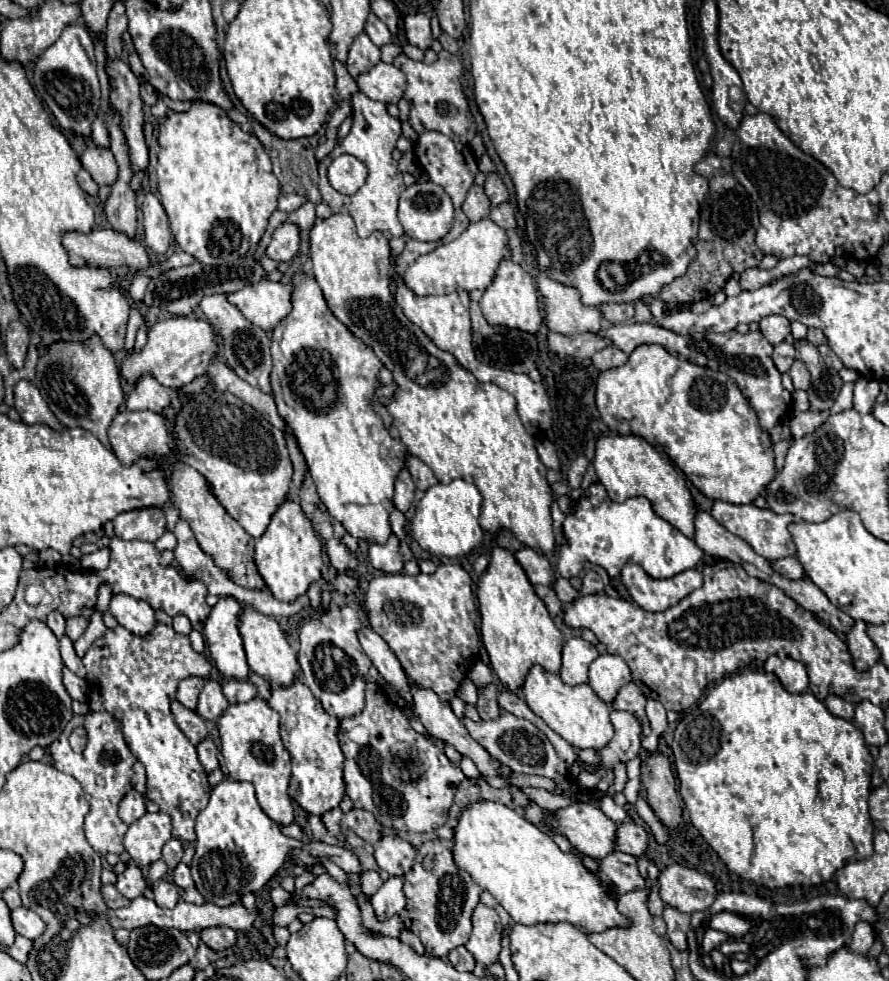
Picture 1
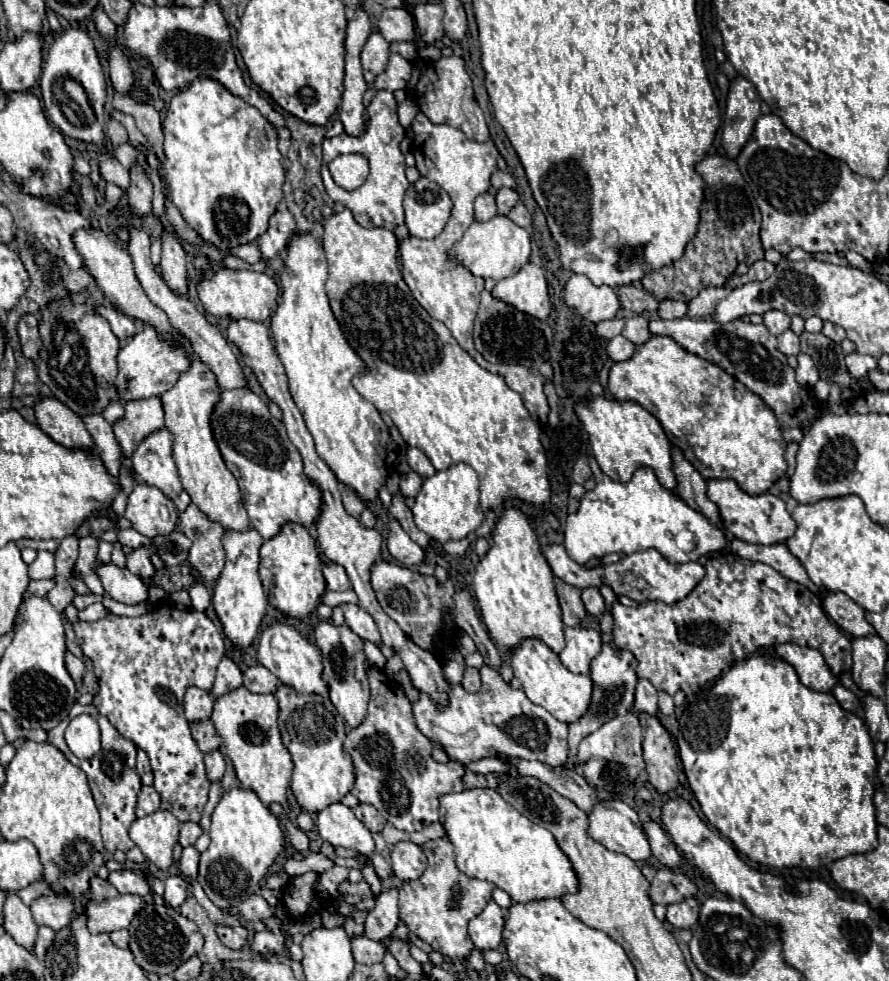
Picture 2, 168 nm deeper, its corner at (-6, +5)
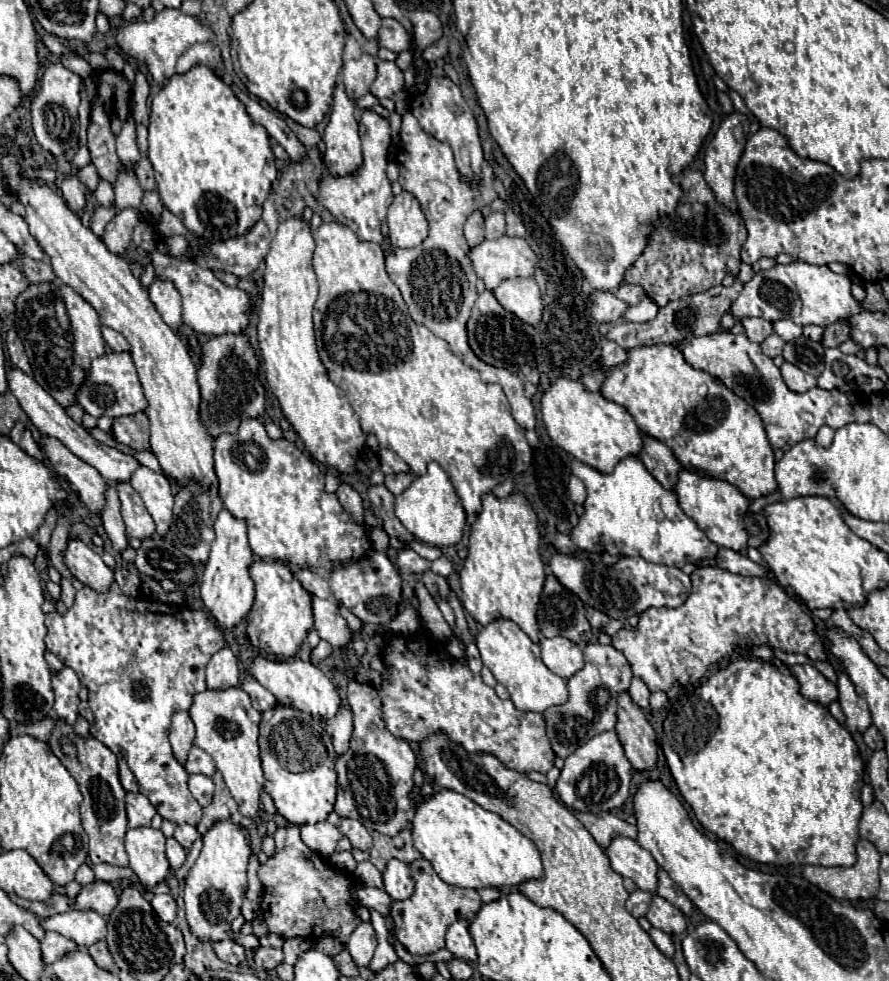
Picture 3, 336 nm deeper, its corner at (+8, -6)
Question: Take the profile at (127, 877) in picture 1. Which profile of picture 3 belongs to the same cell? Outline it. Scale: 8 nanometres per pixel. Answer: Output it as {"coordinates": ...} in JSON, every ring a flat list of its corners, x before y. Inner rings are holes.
{"coordinates":[[92,882,82,886,80,894,74,898,76,910,96,910,100,916,110,916,114,906,118,904,118,896,108,882]]}

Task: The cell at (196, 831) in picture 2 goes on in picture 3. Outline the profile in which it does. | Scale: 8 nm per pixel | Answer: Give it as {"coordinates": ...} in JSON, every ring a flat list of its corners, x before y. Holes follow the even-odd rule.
{"coordinates":[[184,824,184,826,178,826,176,832,174,832,174,838,188,850,192,846,192,842,198,838,198,830,196,826,190,826,190,824]]}

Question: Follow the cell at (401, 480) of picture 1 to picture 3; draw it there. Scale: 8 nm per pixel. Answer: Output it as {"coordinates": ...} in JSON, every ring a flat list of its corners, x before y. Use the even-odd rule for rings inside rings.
{"coordinates":[[412,472,390,474,390,476,386,476,384,484,386,484,386,488,388,488,394,496,398,496,398,494,402,494,402,492,412,484,412,480,414,480,414,478,416,478,416,474,412,474]]}

